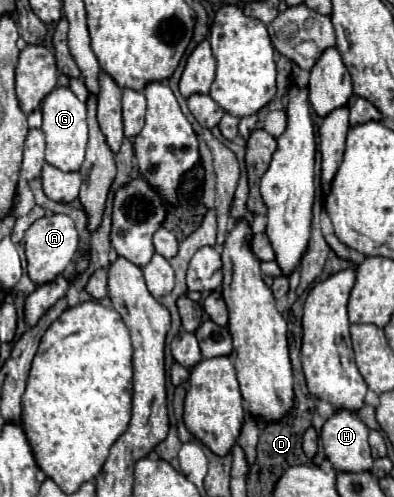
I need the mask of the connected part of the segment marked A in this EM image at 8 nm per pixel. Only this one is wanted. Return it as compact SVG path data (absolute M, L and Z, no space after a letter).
M52 214L38 218L24 234L24 250L26 250L30 280L36 282L38 286L52 282L66 270L66 266L74 260L78 252L78 232L72 218L66 214Z

